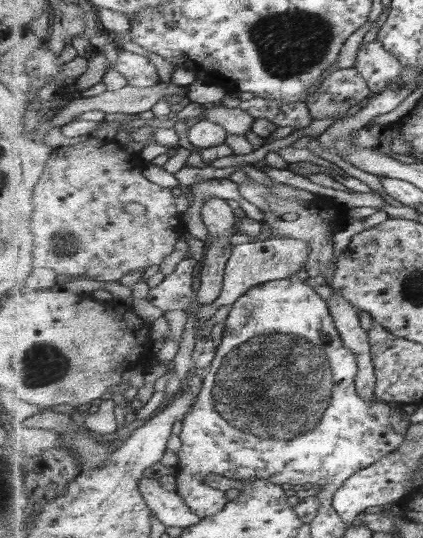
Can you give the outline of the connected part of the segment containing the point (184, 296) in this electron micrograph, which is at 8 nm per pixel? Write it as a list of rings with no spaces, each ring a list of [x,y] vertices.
[[[188,255],[178,263],[175,270],[152,289],[147,298],[155,305],[169,312],[169,310],[191,311],[194,303],[190,304],[192,295],[190,286],[193,284],[196,261]]]

